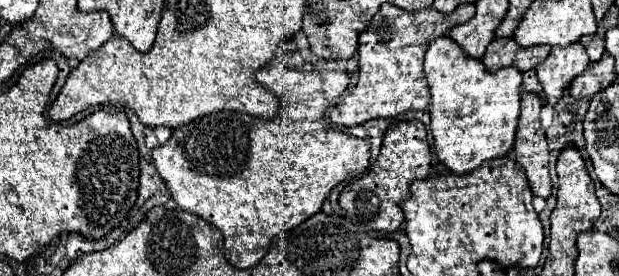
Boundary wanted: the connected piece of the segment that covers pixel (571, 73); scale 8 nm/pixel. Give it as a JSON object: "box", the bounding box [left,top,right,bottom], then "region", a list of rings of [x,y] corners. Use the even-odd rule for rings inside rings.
{"box":[536,43,590,105],"region":[[[572,43],[570,47],[554,47],[548,59],[536,67],[538,79],[542,81],[546,93],[546,103],[556,105],[562,97],[562,91],[576,75],[586,71],[588,63],[590,59],[580,43]]]}

